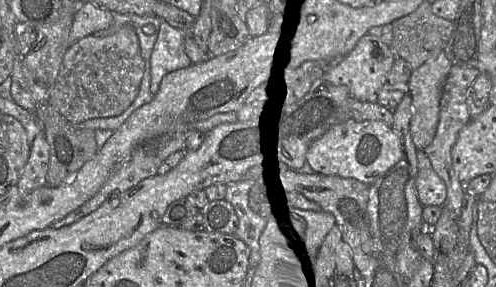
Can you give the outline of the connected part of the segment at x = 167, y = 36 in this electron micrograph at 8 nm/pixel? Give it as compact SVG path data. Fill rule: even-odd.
M162 21L151 55L151 94L155 96L164 76L191 66L185 53L185 41L190 32L180 30Z

